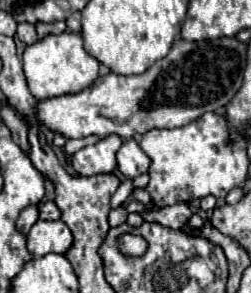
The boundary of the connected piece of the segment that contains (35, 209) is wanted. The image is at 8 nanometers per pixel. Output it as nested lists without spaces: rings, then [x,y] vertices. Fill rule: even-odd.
[[[27,206],[27,208],[19,214],[19,220],[17,220],[19,232],[27,234],[37,220],[39,220],[39,206]]]

